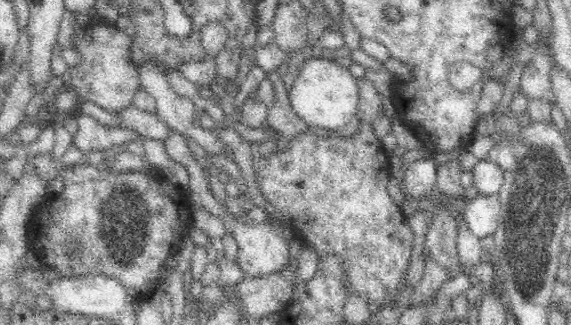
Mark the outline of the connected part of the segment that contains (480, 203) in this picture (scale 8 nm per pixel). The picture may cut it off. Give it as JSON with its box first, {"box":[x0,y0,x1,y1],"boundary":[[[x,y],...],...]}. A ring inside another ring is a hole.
{"box":[463,194,499,239],"boundary":[[[478,194],[473,199],[466,200],[463,217],[470,234],[481,239],[497,233],[499,211],[497,194]]]}

